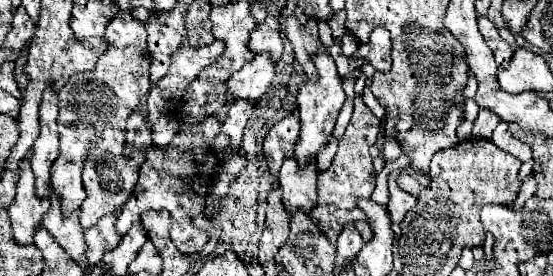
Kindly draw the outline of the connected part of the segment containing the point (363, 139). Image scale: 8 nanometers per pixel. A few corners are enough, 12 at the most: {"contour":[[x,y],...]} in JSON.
{"contour":[[354,100],[337,155],[317,177],[311,219],[333,245],[375,189],[381,121]]}

